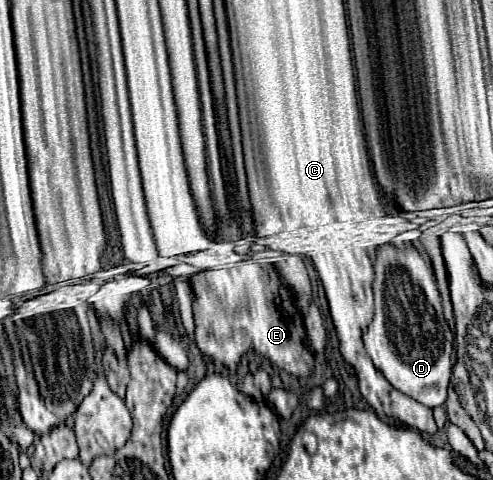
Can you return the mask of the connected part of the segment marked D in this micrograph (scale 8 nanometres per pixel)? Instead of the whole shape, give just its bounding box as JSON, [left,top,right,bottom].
[364,245,454,409]

